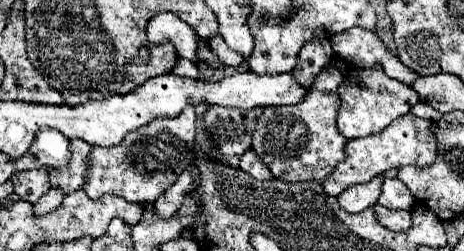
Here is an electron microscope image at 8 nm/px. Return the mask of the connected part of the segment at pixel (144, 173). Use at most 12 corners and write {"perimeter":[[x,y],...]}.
{"perimeter":[[195,105],[93,147],[85,193],[153,203],[193,163]]}

